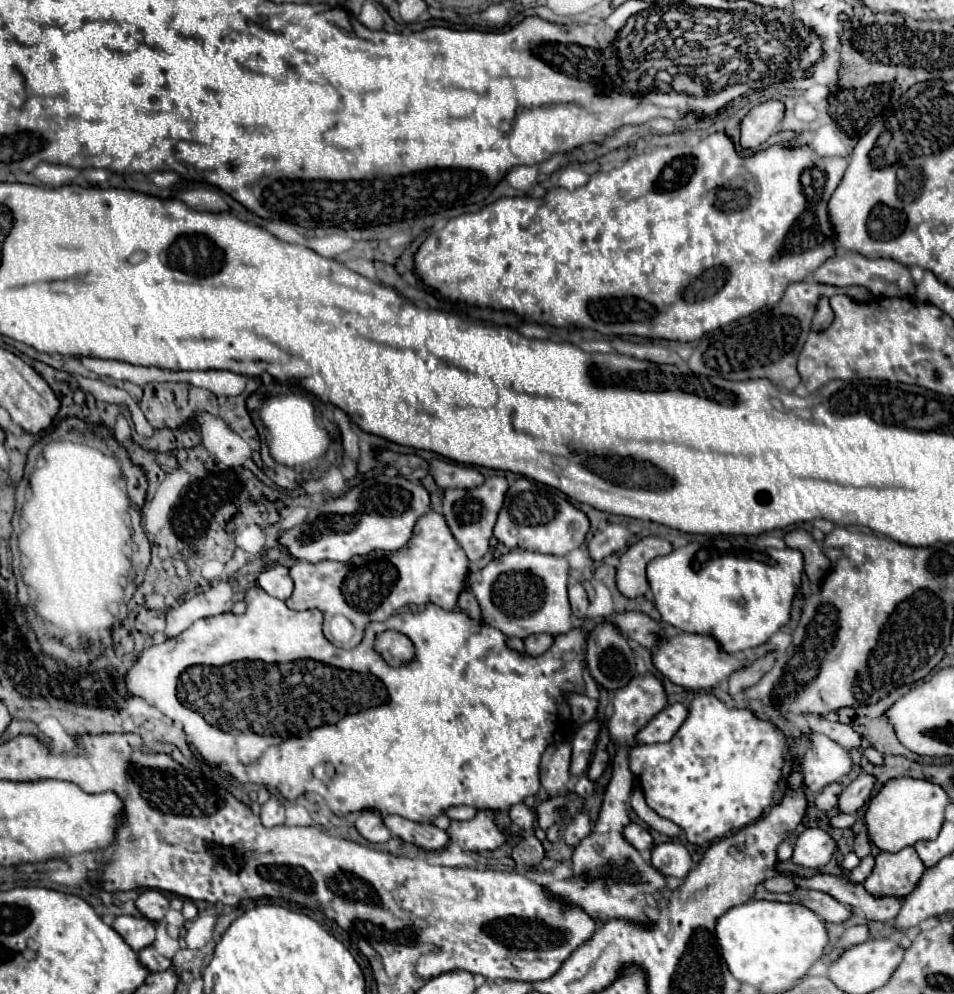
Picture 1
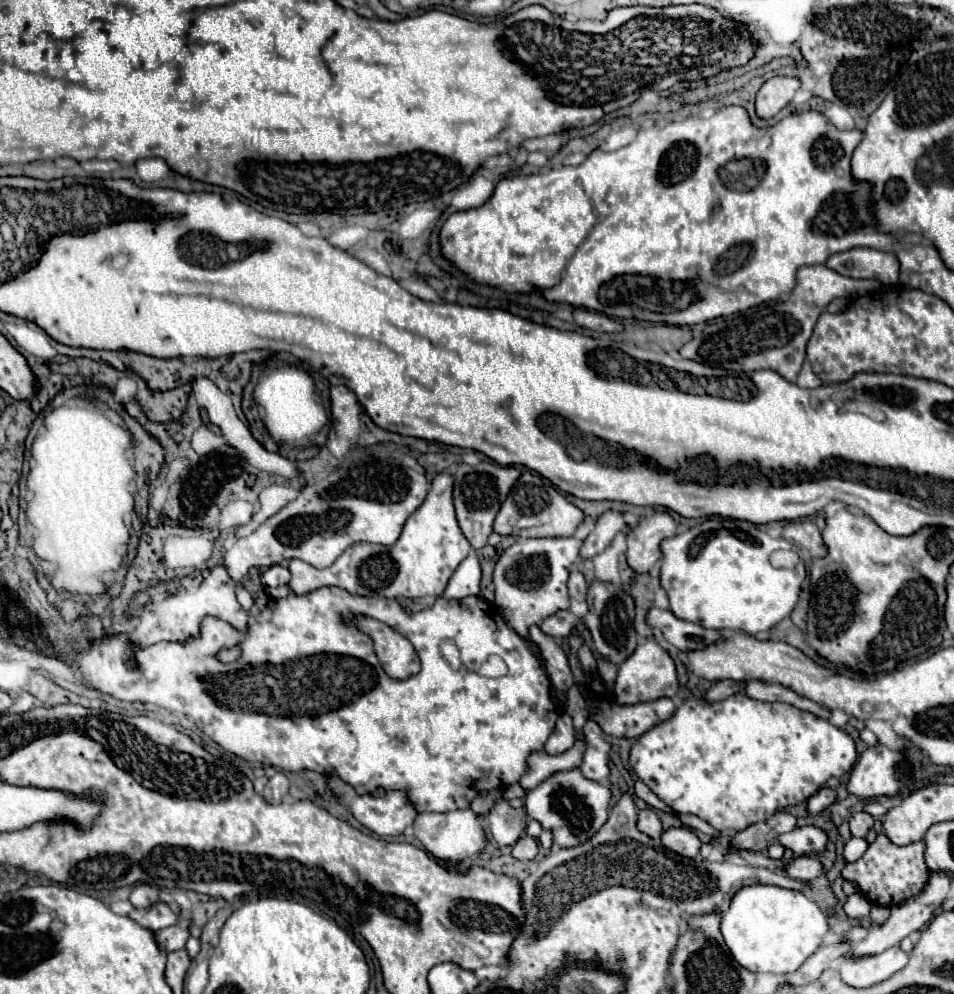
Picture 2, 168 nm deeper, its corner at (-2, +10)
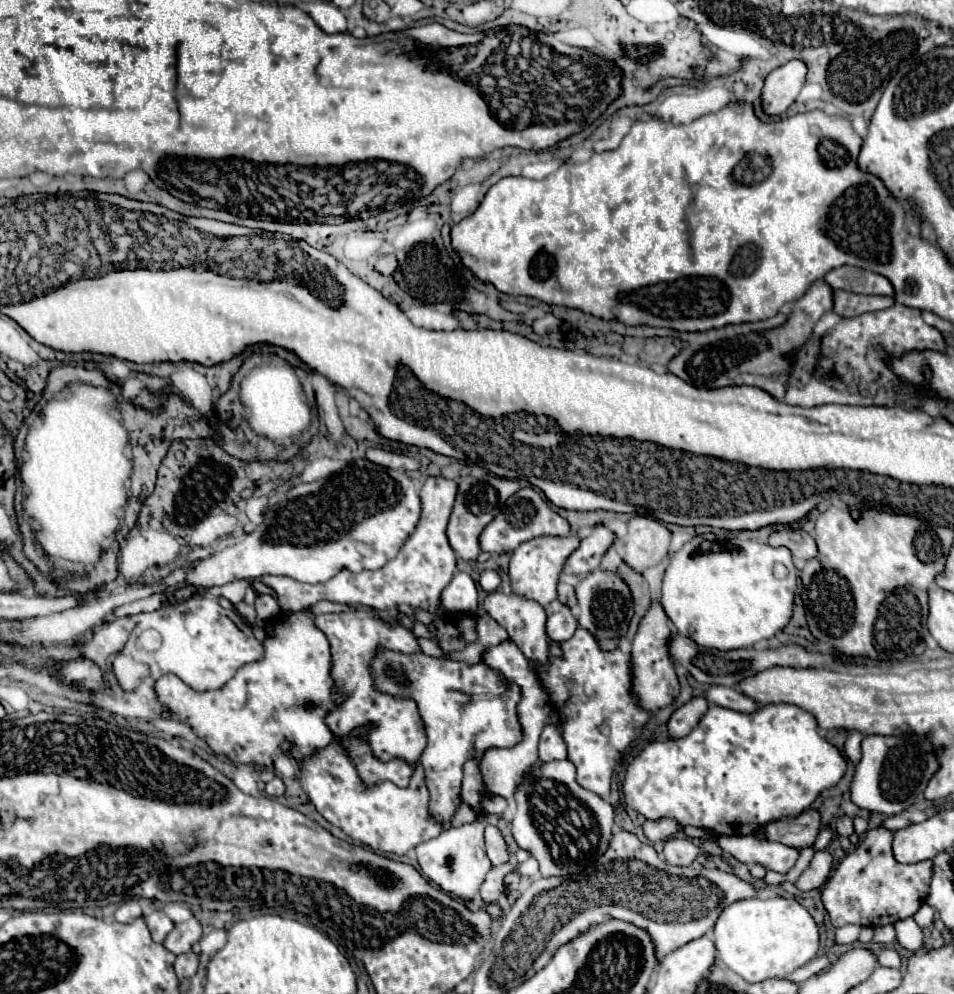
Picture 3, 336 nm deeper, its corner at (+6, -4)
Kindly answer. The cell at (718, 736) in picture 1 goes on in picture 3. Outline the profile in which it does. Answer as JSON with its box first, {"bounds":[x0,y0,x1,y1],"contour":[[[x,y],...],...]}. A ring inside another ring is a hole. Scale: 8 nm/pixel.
{"bounds":[623,705,845,835],"contour":[[[709,705],[699,725],[683,739],[649,743],[627,767],[623,793],[631,809],[645,819],[675,817],[681,825],[711,829],[717,835],[749,835],[777,819],[803,813],[823,789],[833,787],[845,773],[845,759],[817,733],[811,713],[795,705],[765,705],[753,713],[739,713]]]}

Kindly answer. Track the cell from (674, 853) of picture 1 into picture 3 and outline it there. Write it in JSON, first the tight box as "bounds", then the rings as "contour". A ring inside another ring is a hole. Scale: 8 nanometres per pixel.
{"bounds":[665,839,701,865],"contour":[[[667,839],[665,841],[665,859],[671,863],[671,865],[691,865],[697,855],[701,853],[701,849],[697,845],[693,845],[689,839]]]}

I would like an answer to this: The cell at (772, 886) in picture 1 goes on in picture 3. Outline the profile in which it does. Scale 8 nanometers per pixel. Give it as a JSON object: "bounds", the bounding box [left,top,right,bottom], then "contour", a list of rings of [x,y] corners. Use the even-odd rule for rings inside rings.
{"bounds":[795,851,833,891],"contour":[[[817,851],[809,863],[809,867],[801,873],[801,877],[795,881],[795,885],[801,889],[801,891],[811,891],[811,889],[819,889],[829,873],[831,873],[831,867],[833,867],[833,857],[829,851]]]}

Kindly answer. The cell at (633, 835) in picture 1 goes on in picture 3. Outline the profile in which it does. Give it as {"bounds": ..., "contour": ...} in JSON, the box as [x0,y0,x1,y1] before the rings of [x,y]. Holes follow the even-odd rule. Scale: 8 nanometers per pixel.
{"bounds":[643,817,683,841],"contour":[[[663,817],[663,819],[655,819],[655,821],[645,821],[643,823],[643,831],[645,831],[649,841],[669,839],[671,835],[675,835],[681,829],[683,829],[683,825],[677,819],[671,819],[671,817]]]}

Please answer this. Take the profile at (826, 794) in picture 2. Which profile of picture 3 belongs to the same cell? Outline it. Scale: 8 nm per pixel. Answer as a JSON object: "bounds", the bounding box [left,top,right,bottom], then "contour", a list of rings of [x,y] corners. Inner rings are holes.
{"bounds":[761,809,821,849],"contour":[[[807,809],[797,817],[779,819],[775,823],[767,823],[767,827],[761,829],[769,841],[779,841],[793,849],[803,849],[803,847],[813,847],[819,827],[821,827],[819,811]]]}

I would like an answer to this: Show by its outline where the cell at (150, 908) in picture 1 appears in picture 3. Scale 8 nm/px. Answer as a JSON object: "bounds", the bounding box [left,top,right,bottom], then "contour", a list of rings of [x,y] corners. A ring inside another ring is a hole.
{"bounds":[115,901,141,923],"contour":[[[135,901],[123,903],[123,905],[117,909],[117,913],[115,913],[115,919],[121,921],[121,923],[129,923],[129,921],[133,921],[135,917],[141,917],[141,909],[139,909],[139,905],[137,905]]]}

